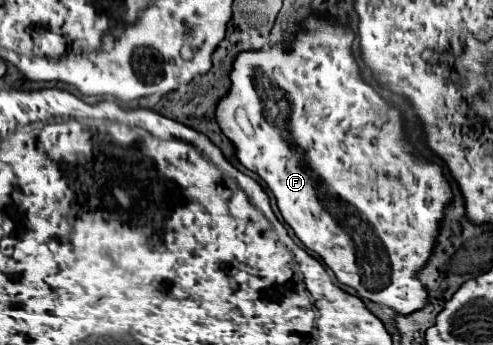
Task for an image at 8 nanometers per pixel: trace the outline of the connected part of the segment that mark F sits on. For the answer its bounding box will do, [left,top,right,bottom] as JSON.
[217,16,451,314]

